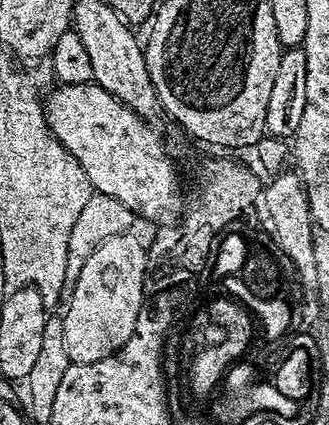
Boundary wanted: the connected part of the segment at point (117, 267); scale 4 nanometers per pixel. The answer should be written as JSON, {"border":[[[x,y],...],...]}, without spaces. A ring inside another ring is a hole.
{"border":[[[126,232],[105,240],[91,254],[87,263],[83,264],[83,269],[79,272],[79,279],[71,288],[67,312],[64,312],[62,319],[67,356],[72,365],[94,363],[95,360],[105,359],[122,347],[133,334],[138,316],[143,312],[145,272],[149,264],[148,249],[135,235],[136,233]]]}

